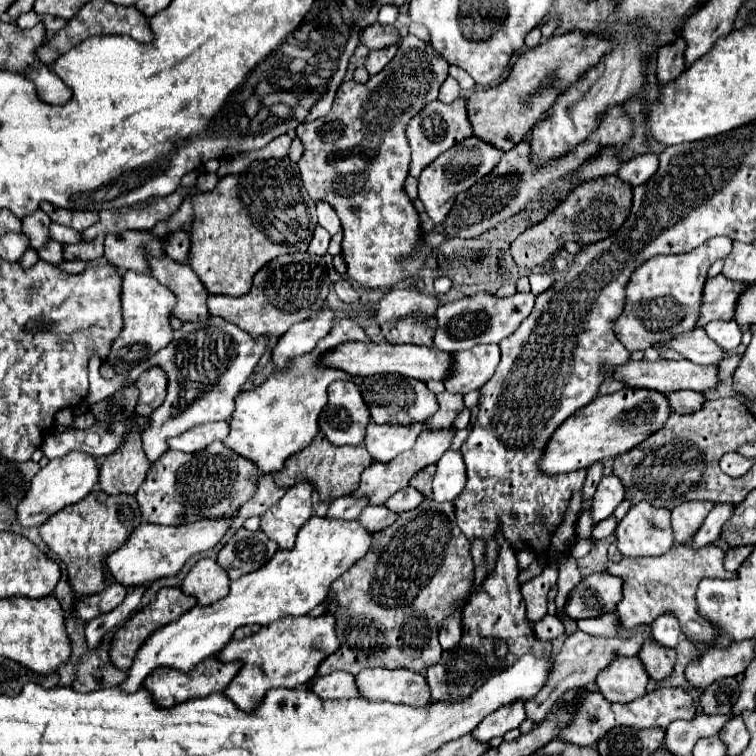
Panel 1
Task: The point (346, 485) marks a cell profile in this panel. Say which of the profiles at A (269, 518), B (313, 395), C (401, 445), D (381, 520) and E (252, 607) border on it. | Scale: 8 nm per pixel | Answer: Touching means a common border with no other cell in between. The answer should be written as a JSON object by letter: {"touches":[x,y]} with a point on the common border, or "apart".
{"A":{"touches":[312,491]},"B":{"touches":[295,454]},"C":{"touches":[367,451]},"D":"apart","E":{"touches":[319,515]}}

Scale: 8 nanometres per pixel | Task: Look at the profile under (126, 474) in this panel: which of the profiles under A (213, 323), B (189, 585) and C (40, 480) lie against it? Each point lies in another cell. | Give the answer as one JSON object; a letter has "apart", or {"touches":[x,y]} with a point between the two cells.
{"A":{"touches":[143,449]},"B":"apart","C":{"touches":[98,477]}}

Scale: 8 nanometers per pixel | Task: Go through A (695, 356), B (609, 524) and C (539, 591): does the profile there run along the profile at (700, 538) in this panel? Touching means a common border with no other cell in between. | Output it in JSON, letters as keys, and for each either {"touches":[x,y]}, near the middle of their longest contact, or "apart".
{"A":"apart","B":"apart","C":"apart"}

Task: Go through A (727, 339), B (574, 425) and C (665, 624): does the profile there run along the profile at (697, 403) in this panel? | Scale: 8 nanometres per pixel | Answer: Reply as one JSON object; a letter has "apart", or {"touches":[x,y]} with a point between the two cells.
{"A":"apart","B":{"touches":[669,402]},"C":"apart"}

